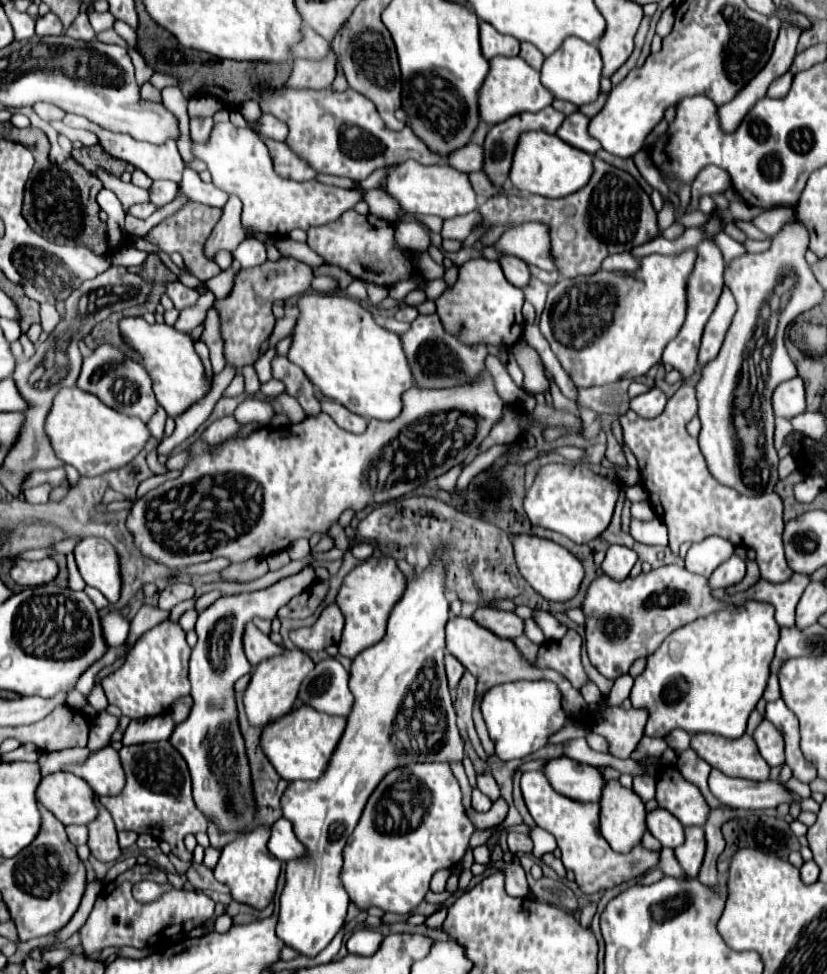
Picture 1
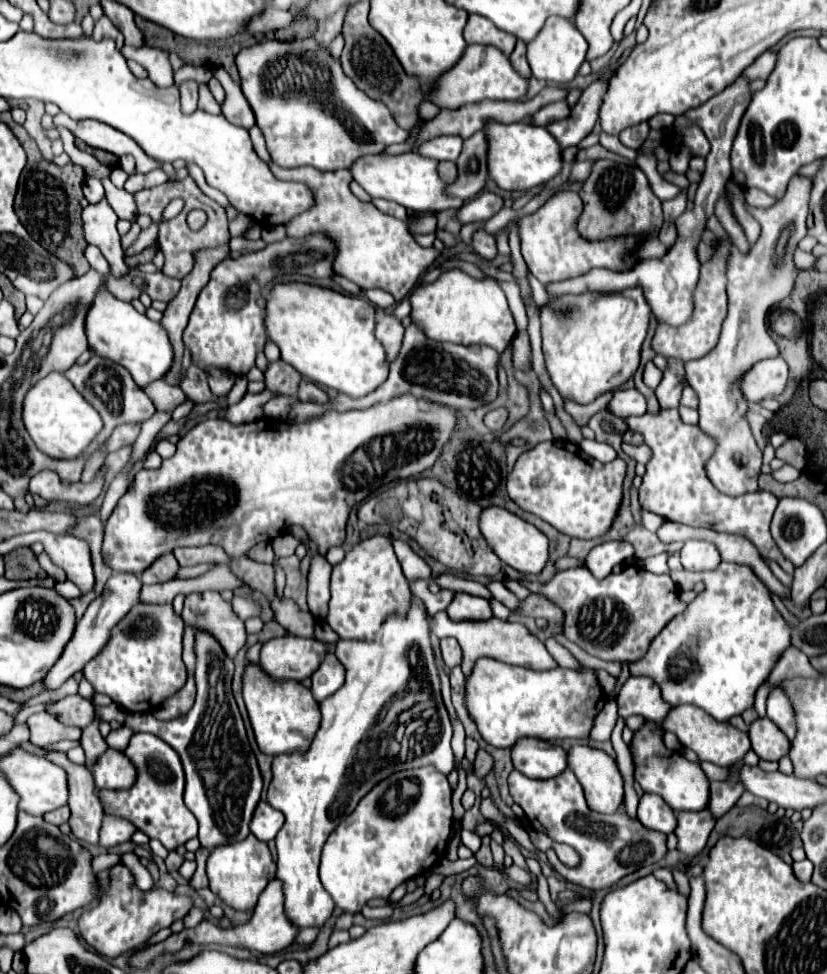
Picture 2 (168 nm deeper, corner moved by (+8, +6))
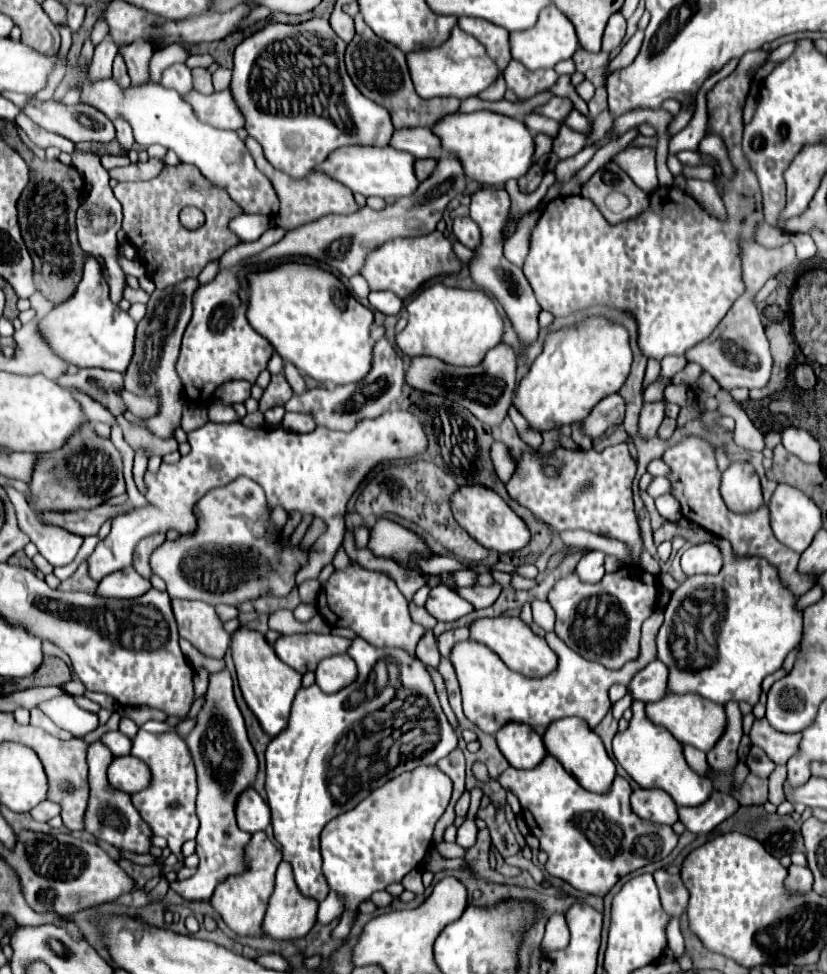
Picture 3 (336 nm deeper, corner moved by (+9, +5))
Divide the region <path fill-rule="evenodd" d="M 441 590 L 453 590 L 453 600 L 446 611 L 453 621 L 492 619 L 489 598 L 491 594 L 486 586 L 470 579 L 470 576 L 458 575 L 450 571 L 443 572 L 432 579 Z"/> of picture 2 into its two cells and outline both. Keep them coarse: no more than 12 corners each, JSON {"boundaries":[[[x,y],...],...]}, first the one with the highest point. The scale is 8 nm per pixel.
{"boundaries":[[[448,571],[432,582],[441,590],[492,598],[486,586]],[[455,593],[446,611],[453,621],[492,619],[488,600]]]}

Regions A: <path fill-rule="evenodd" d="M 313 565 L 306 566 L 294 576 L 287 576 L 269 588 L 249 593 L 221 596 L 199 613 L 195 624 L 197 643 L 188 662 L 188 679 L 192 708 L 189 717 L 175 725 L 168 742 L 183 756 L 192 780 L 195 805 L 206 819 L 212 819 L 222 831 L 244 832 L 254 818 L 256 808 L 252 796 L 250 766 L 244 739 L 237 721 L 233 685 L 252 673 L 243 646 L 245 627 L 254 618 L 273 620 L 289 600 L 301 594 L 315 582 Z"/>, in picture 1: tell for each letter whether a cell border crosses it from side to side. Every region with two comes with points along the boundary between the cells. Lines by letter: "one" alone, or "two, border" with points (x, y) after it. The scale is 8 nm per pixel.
A: one

